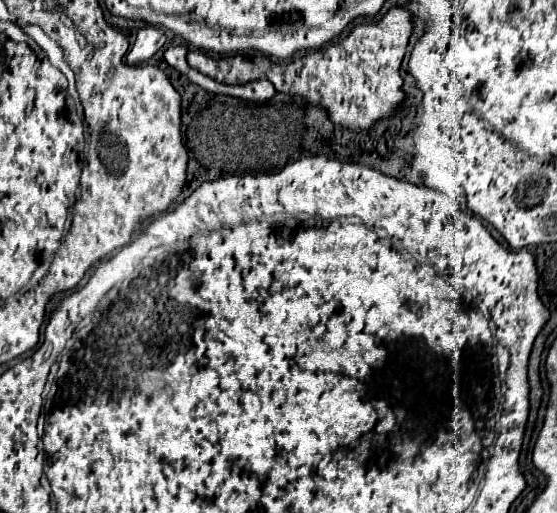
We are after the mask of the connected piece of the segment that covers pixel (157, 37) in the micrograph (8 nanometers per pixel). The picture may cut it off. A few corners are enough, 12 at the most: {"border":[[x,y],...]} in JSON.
{"border":[[141,28],[129,62],[149,60],[165,44],[161,28]]}

